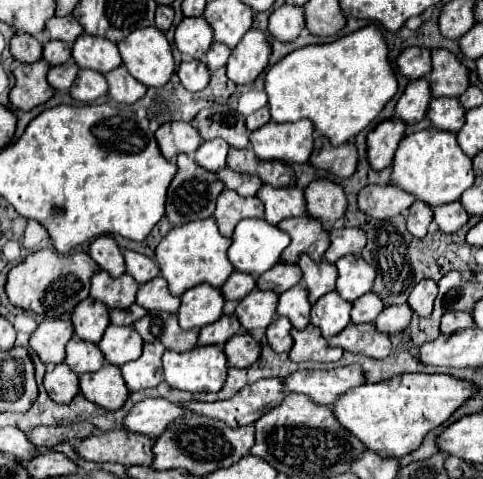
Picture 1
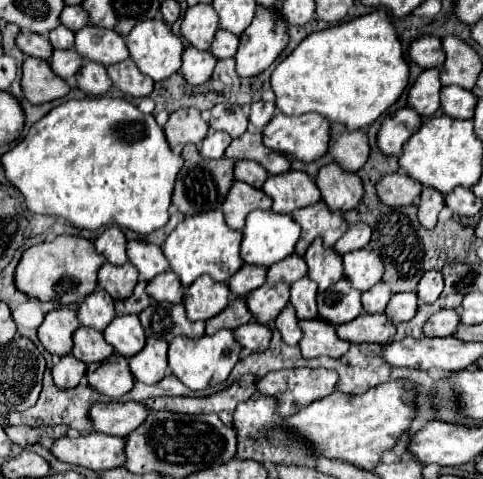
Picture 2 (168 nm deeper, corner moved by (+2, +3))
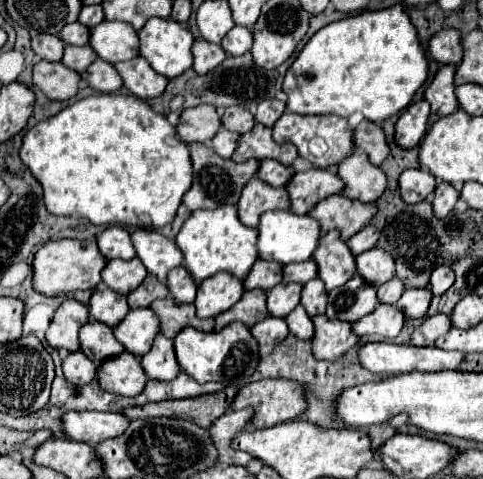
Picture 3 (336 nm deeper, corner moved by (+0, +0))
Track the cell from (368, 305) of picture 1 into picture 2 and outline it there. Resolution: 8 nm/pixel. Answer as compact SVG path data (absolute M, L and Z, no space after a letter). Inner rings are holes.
M379 282L379 284L375 284L371 290L367 290L367 292L363 292L363 308L365 308L365 312L371 312L371 314L375 314L375 312L385 312L385 308L387 308L387 302L391 300L391 288L387 286L387 284L383 284L383 282Z

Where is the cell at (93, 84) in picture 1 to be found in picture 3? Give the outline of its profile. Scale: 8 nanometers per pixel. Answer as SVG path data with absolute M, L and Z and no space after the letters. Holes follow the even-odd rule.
M97 59L83 75L81 79L87 81L87 85L99 93L115 93L117 89L121 89L123 81L117 75L115 67L111 63L105 63L101 59Z

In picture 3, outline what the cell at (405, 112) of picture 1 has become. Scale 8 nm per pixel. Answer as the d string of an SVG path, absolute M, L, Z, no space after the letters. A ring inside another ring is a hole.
M443 65L429 87L425 89L425 99L431 105L431 113L437 113L439 117L453 113L459 105L455 99L455 85L453 85L455 65Z

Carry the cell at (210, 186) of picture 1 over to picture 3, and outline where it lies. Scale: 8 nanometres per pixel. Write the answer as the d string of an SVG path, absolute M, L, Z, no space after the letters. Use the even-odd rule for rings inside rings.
M191 143L191 161L193 161L193 185L185 193L183 205L187 209L217 209L223 205L235 205L239 201L243 185L257 173L259 161L249 159L243 163L235 163L231 159L221 159L209 145L205 143Z

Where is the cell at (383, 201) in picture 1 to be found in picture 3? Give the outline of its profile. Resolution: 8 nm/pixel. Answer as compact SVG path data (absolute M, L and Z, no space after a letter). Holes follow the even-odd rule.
M405 169L399 177L399 189L401 189L401 199L413 205L425 201L433 193L435 181L427 171Z

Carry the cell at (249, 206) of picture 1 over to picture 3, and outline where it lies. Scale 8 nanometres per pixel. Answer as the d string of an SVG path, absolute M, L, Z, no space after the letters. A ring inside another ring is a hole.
M253 177L245 187L237 203L239 221L247 227L257 227L259 215L269 209L289 209L289 195L287 191L273 189L261 179Z

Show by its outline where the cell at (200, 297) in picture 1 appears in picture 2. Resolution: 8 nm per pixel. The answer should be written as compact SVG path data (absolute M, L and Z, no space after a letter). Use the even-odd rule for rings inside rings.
M199 276L185 292L185 308L189 320L209 320L217 316L231 298L227 282L215 282L209 276Z

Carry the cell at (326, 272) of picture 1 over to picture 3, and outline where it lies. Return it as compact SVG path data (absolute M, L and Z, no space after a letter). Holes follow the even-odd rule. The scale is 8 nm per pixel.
M329 231L319 239L313 261L317 263L317 277L325 283L327 291L341 287L355 273L355 255L339 239L337 231Z

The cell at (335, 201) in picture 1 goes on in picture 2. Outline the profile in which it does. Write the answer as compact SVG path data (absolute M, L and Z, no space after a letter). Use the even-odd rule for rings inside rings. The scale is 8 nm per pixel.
M337 162L319 170L317 186L331 210L349 212L363 200L363 180L355 172L345 172Z

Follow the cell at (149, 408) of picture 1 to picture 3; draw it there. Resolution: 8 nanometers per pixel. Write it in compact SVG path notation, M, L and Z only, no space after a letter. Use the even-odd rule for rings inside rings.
M69 411L63 415L65 431L71 439L97 445L105 439L113 439L125 433L129 419L123 413L103 411Z

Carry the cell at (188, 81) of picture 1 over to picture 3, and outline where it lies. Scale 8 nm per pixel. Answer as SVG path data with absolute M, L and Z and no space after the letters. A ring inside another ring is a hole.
M197 39L193 43L193 71L197 75L207 75L209 71L213 71L217 65L223 63L225 59L225 53L221 51L219 45L213 45L213 43L205 43L203 39Z

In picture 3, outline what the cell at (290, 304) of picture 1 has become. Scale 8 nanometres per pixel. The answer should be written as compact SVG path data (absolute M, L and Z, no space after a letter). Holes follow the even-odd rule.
M311 279L309 283L303 285L303 291L301 291L301 305L305 307L307 315L311 315L311 317L325 313L327 291L325 291L321 279Z

